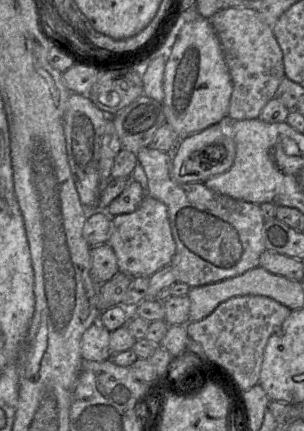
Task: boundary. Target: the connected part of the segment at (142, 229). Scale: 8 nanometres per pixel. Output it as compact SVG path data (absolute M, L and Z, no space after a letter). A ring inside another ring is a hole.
M146 195L134 212L112 217L112 233L107 243L115 252L121 273L132 277L150 277L168 266L175 254L176 243L169 223L167 206Z

